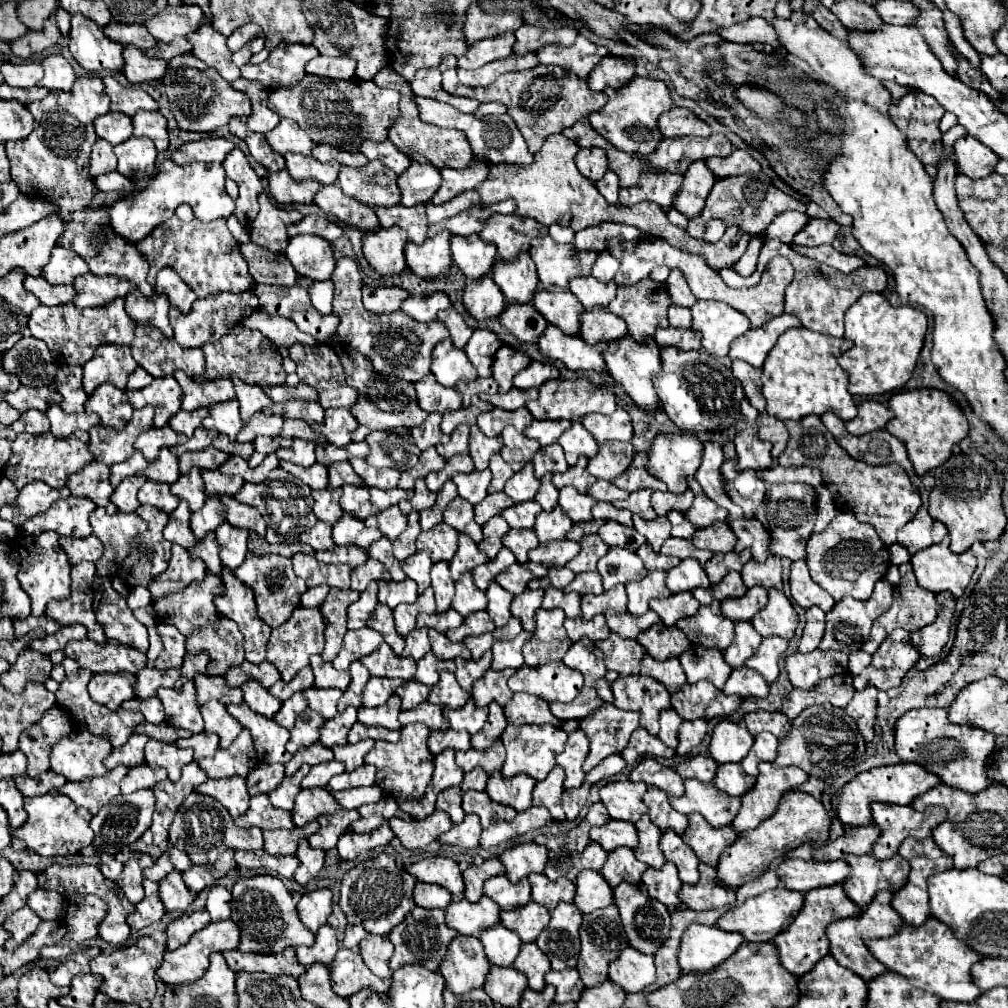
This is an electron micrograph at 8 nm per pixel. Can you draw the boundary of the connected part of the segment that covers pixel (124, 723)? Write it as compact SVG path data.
M65 657L61 665L63 665L63 669L65 669L65 679L59 683L59 689L55 691L57 707L65 709L65 713L73 719L75 725L87 729L89 733L107 737L113 747L123 745L123 743L129 739L129 735L133 733L133 727L135 727L137 723L143 723L143 721L145 721L143 713L139 713L139 711L125 711L125 709L121 709L121 707L119 707L117 711L111 711L111 709L107 709L105 705L97 705L97 703L89 697L89 693L87 693L87 683L89 683L89 679L93 677L93 673L91 673L89 669L79 667L79 663L77 663L75 659L71 659L71 657Z

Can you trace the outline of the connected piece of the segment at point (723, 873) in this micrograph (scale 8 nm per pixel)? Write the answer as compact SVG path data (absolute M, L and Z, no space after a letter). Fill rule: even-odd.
M787 791L781 797L781 803L771 817L761 821L755 829L747 829L743 833L739 833L737 841L723 851L723 855L719 857L719 863L715 867L717 881L725 887L737 889L739 885L763 875L763 869L767 869L773 859L785 855L787 851L799 847L801 843L825 841L829 837L829 827L831 827L829 815L819 799L815 799L803 791Z

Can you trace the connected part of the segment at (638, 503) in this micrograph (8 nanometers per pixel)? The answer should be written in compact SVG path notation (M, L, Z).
M639 489L639 491L633 491L625 501L615 501L613 505L619 509L629 509L631 513L635 513L643 519L653 519L655 511L653 511L649 499L651 499L651 489Z

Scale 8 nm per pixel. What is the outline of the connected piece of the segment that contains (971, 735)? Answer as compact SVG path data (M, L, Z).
M911 709L901 715L895 721L895 753L901 761L923 765L953 789L979 793L993 783L985 773L985 765L991 759L991 753L995 753L995 737L983 733L983 729L953 725L947 719L947 709Z

